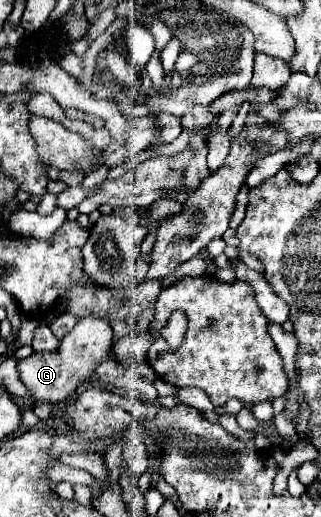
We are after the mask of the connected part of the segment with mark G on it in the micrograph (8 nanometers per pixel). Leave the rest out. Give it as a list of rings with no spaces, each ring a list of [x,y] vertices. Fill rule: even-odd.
[[[84,316],[74,326],[74,330],[62,338],[60,348],[56,352],[32,352],[32,356],[20,360],[18,362],[20,380],[30,390],[30,394],[38,400],[46,400],[52,404],[66,400],[76,392],[76,388],[84,380],[88,380],[94,374],[98,364],[110,358],[112,342],[114,342],[114,334],[104,318]]]

